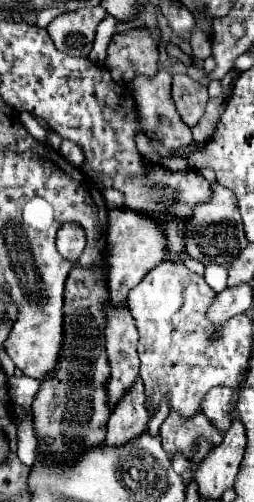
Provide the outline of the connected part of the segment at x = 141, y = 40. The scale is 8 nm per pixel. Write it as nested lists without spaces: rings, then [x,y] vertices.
[[[134,27],[126,33],[116,33],[108,45],[108,55],[106,55],[106,69],[110,71],[114,81],[132,81],[136,75],[154,75],[158,71],[158,45],[150,35],[148,27]]]

